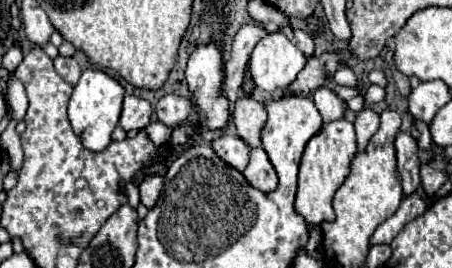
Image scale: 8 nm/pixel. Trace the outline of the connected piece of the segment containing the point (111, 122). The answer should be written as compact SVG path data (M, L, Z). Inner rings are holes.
M86 69L80 77L80 81L74 87L74 93L70 97L68 105L68 117L72 123L74 133L80 137L82 145L90 151L104 151L110 145L110 135L114 127L118 125L120 113L122 113L122 99L124 99L124 87L110 77L104 71L98 69Z

